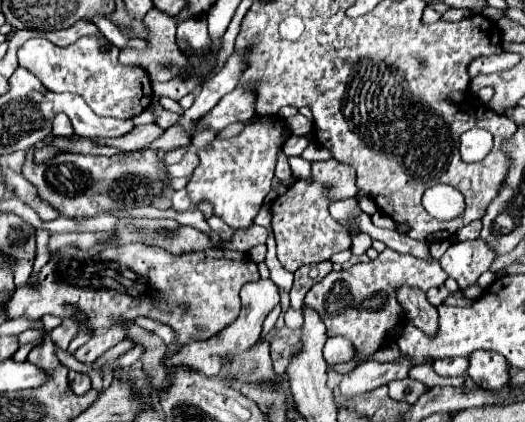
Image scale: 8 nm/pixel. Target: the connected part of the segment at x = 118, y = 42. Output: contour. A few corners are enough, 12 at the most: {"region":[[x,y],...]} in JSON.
{"region":[[106,17],[93,22],[119,49],[147,49],[147,41],[129,39]]}

